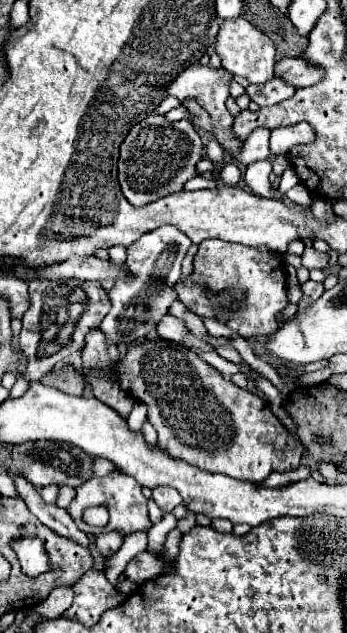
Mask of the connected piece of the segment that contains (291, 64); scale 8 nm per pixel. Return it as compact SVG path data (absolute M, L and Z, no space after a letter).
M291 57L291 59L281 59L277 63L277 71L275 77L285 79L285 83L289 83L291 87L305 87L305 85L315 85L321 81L321 71L319 69L311 69L307 67L301 57Z

